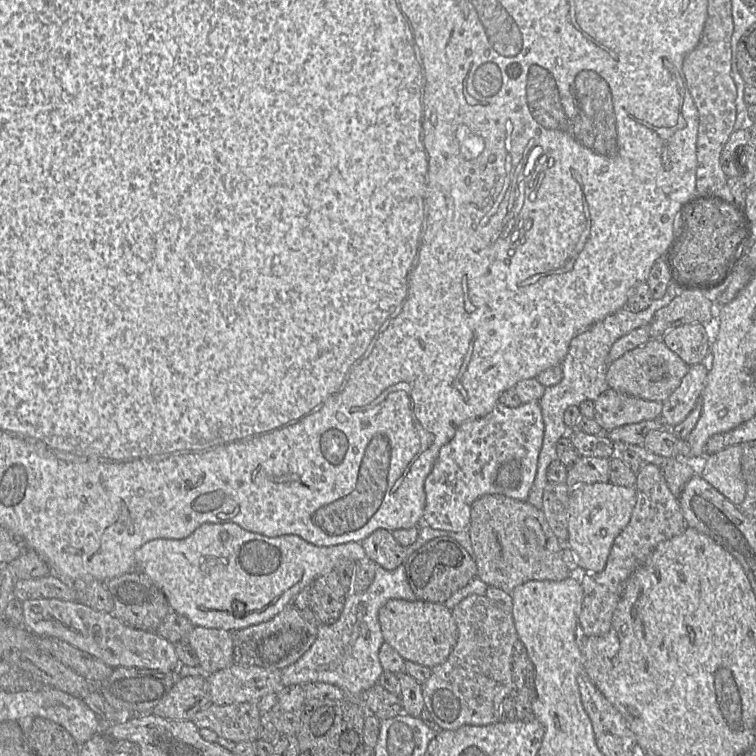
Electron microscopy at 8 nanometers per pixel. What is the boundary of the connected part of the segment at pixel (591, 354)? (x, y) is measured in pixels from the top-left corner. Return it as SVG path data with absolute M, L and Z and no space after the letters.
M669 282L664 296L658 300L652 299L650 305L640 312L631 312L622 308L605 317L603 320L587 328L574 337L569 345L565 359L561 363L563 376L559 383L545 387L544 394L539 400L544 423L543 444L538 458L538 467L535 480L526 501L541 509L543 492L548 483L547 468L551 462L558 459L557 442L560 438L569 435L569 428L564 423L564 412L569 406L578 406L585 400L595 401L609 386L606 381L606 372L610 364L608 355L614 344L622 336L644 325L649 325L655 312L668 305L671 300L683 291L674 282Z

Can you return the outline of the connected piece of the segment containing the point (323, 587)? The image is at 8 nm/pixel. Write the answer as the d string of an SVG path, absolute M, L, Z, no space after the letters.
M335 570L316 578L309 586L310 608L321 624L335 623L344 608L347 592Z

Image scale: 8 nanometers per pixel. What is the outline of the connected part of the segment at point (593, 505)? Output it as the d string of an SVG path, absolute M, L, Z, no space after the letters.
M611 482L580 484L570 490L568 504L568 538L579 572L601 572L614 539L630 521L636 501L635 486L625 487Z

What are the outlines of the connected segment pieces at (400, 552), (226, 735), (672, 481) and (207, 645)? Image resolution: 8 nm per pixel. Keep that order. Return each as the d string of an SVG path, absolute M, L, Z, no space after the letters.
M387 529L375 530L360 543L366 556L386 570L394 570L406 558L405 547L399 544Z
M257 702L210 704L197 712L191 721L198 729L210 729L219 737L235 743L254 742L258 739L260 715Z
M628 444L623 448L635 452L643 463L651 463L659 467L666 479L669 490L677 498L690 478L698 474L698 467L695 462L657 455L647 450L643 445Z
M197 626L188 635L186 642L196 652L199 666L205 674L213 674L234 664L230 631Z

